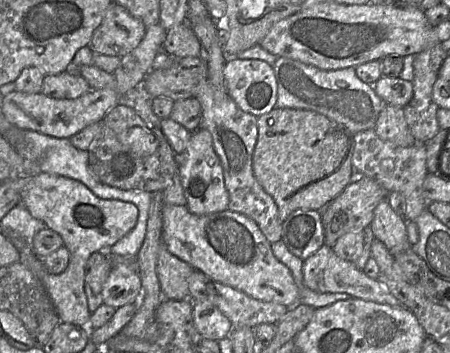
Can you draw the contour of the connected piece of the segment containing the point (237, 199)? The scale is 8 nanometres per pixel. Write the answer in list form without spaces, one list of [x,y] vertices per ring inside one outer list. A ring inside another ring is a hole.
[[[201,76],[194,88],[195,97],[202,108],[201,128],[206,129],[211,137],[214,151],[220,159],[223,169],[225,187],[229,193],[228,209],[234,212],[244,214],[255,221],[260,231],[266,239],[272,244],[282,239],[282,222],[278,216],[278,209],[273,198],[266,193],[262,186],[256,180],[253,173],[252,156],[257,143],[258,127],[257,117],[240,109],[227,91],[221,91],[214,87],[205,76]]]

